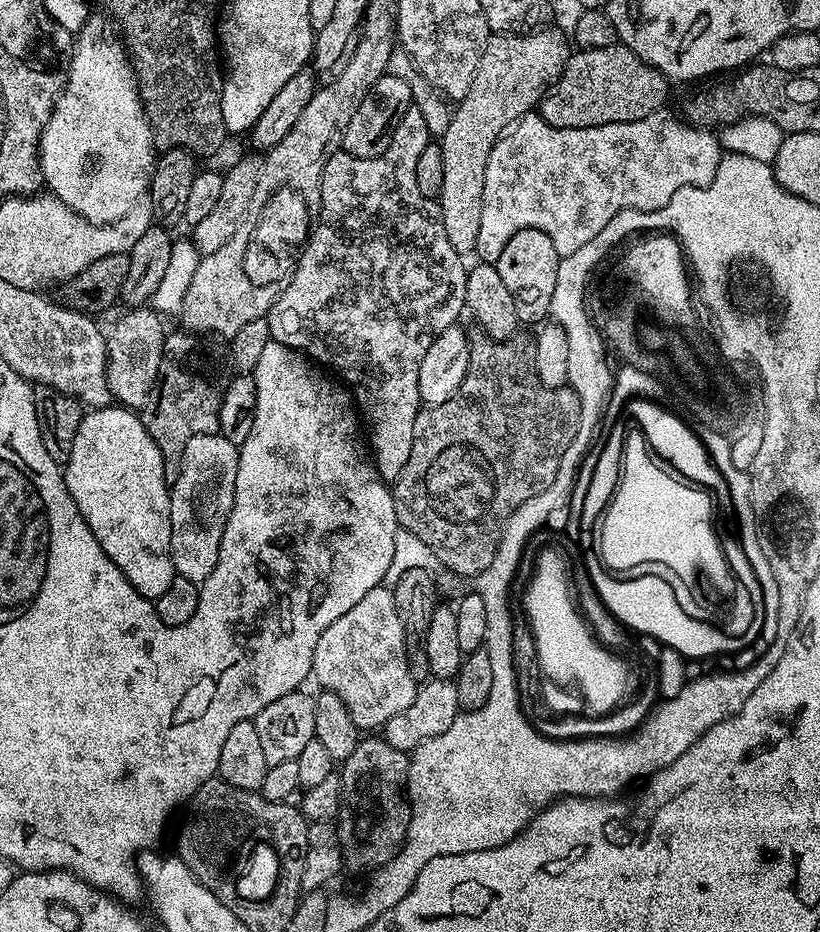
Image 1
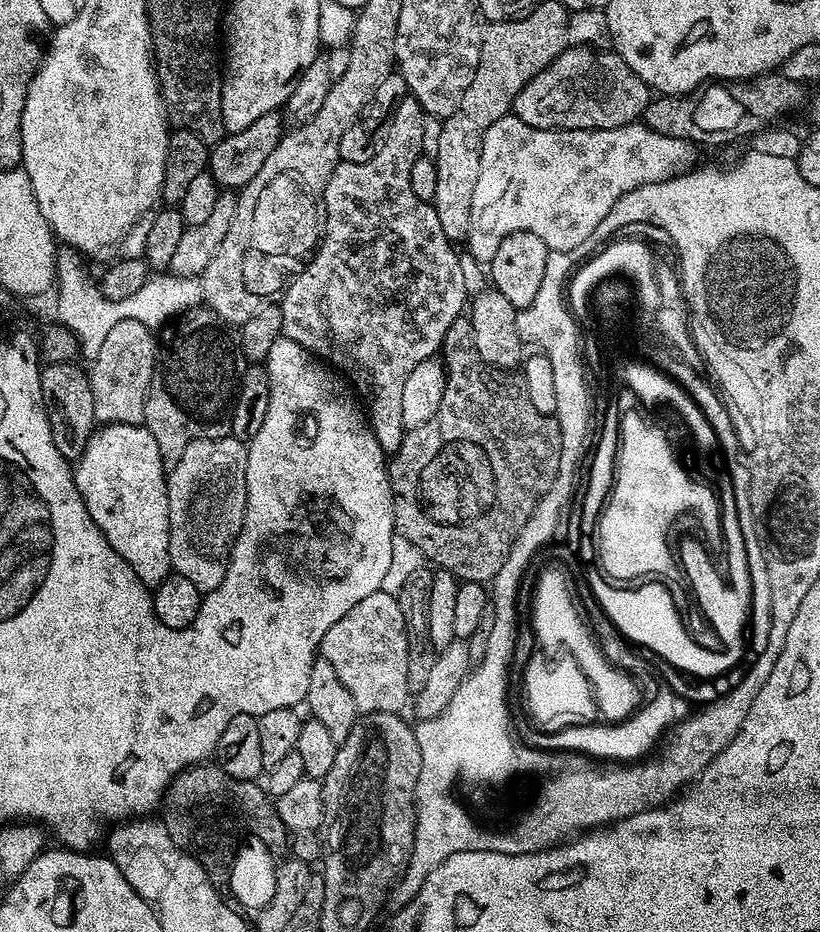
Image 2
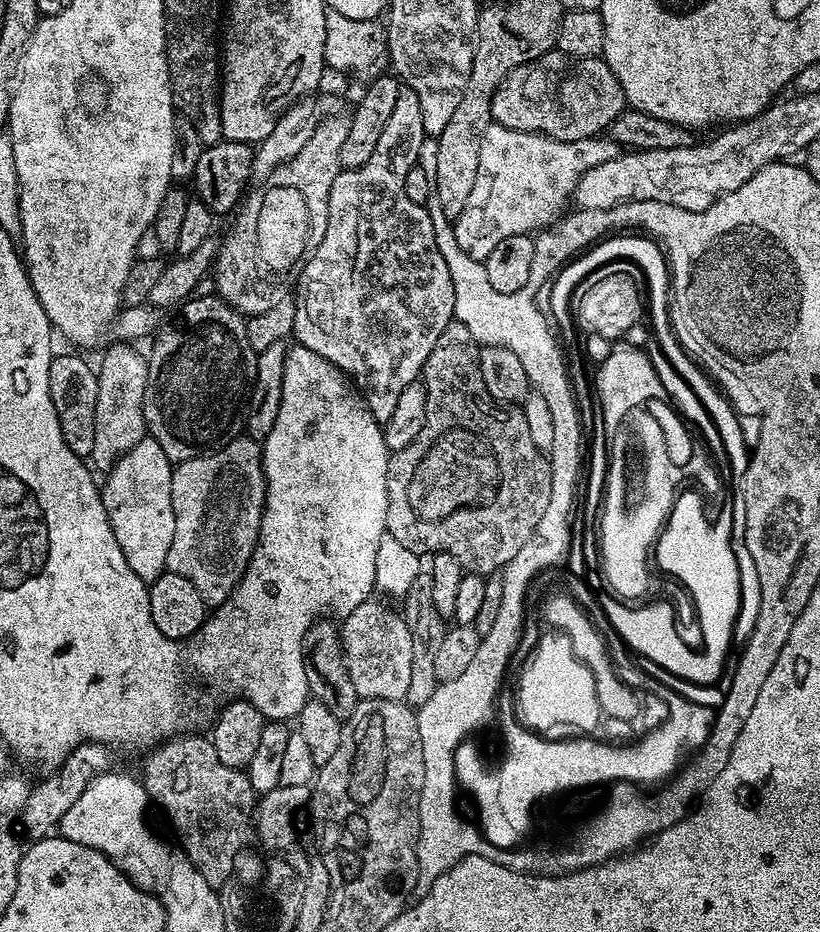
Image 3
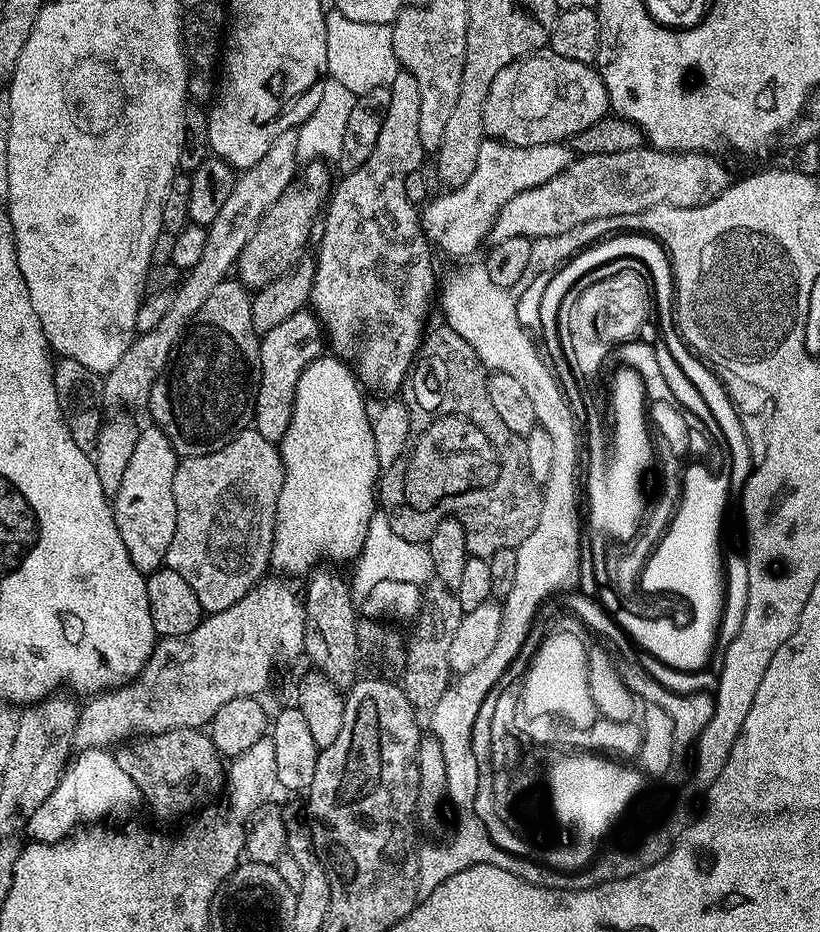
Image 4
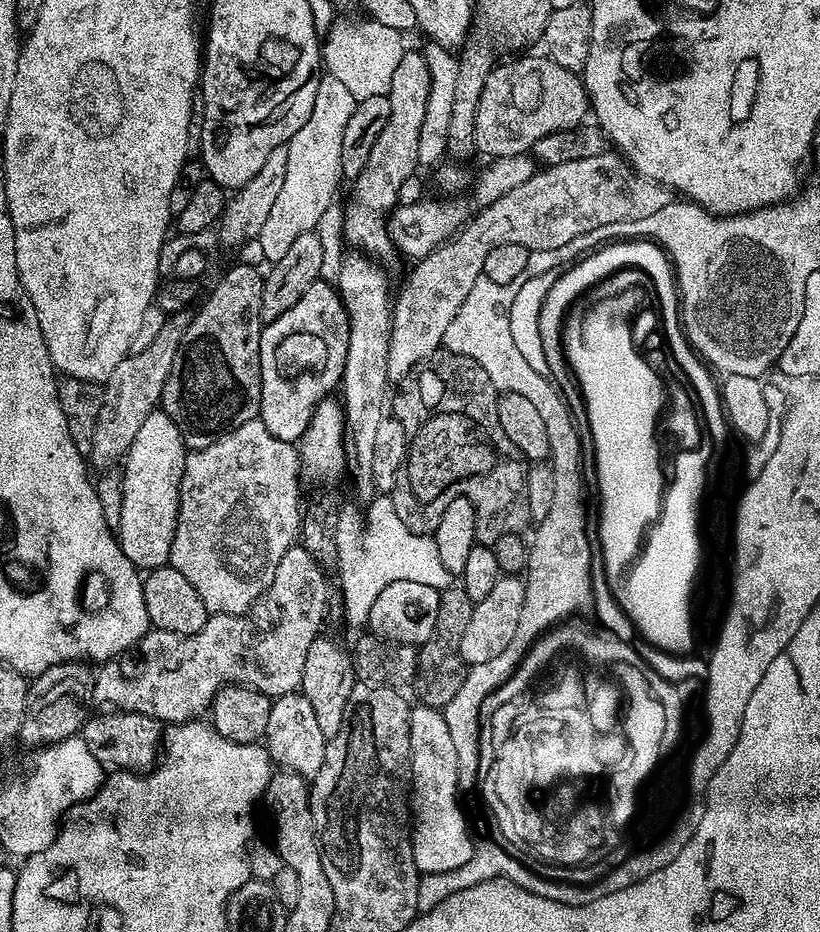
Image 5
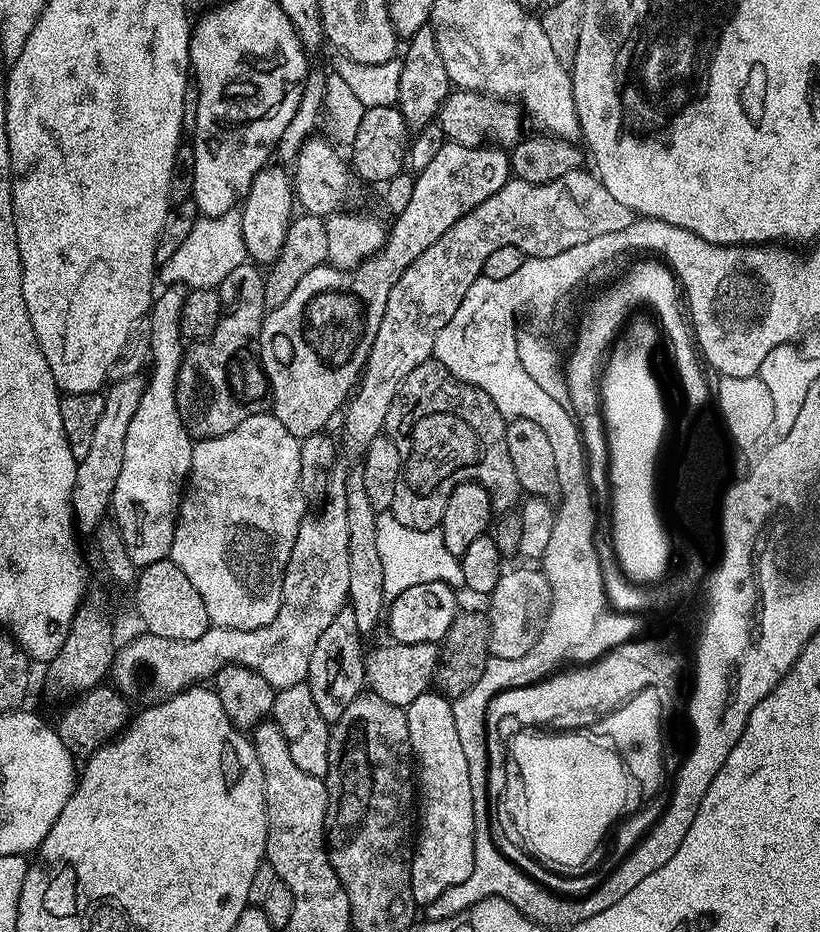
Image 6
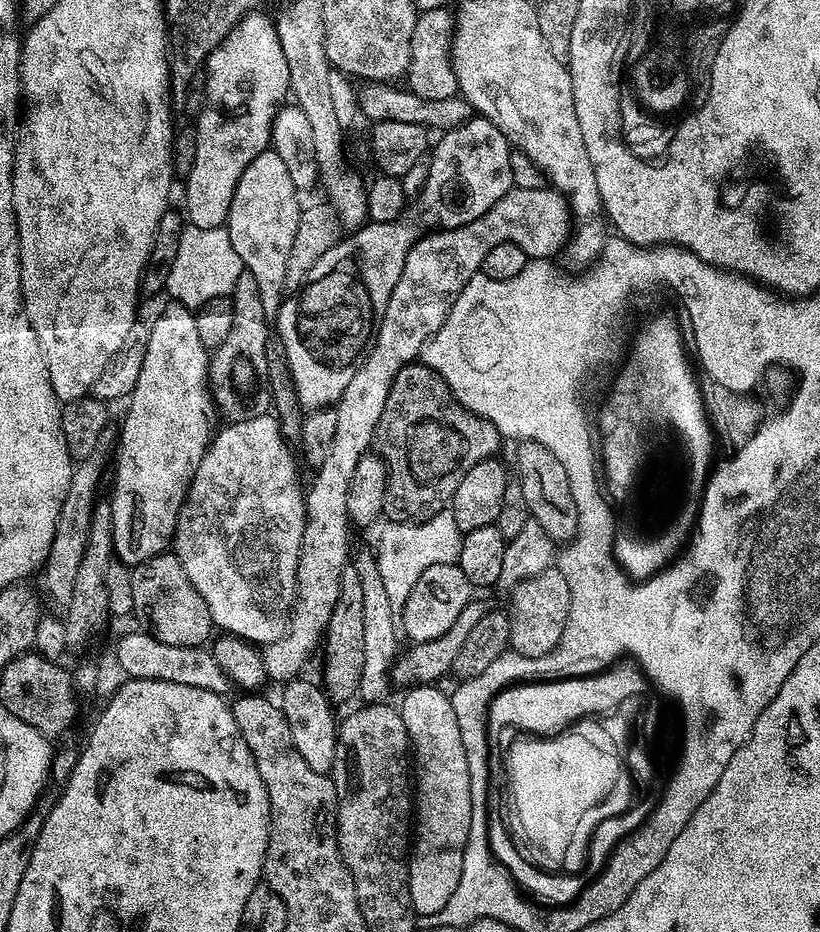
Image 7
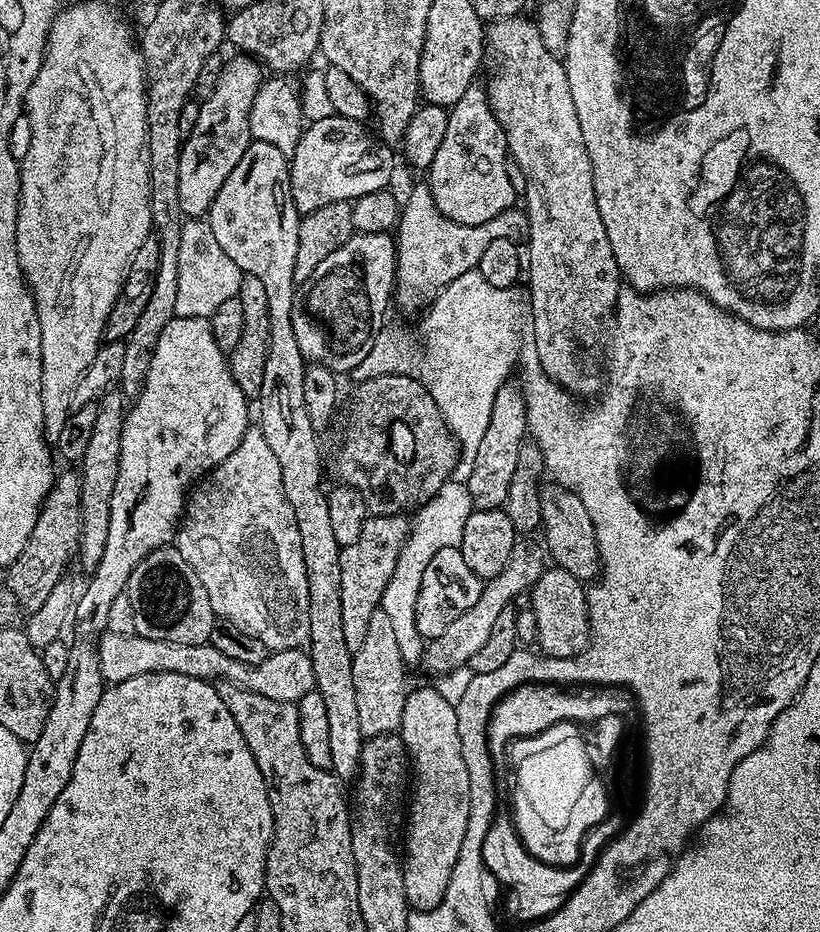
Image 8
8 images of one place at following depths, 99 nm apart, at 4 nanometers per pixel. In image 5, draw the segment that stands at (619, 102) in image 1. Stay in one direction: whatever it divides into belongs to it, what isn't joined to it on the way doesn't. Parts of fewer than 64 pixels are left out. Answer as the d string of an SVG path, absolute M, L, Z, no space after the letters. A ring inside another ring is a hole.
M547 54L524 56L509 64L497 63L478 98L478 110L474 114L475 151L488 156L484 158L531 153L538 138L585 123L589 112L583 79L558 66Z

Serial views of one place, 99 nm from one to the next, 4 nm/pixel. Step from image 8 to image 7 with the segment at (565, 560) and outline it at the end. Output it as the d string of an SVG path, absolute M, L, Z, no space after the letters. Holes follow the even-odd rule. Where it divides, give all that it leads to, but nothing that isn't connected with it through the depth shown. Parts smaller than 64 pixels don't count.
M521 439L520 449L516 452L516 468L514 464L515 479L522 486L522 494L526 497L528 515L536 520L546 534L557 542L573 540L578 530L578 506L574 506L574 494L570 490L570 478L566 478L566 469L562 462L533 440Z

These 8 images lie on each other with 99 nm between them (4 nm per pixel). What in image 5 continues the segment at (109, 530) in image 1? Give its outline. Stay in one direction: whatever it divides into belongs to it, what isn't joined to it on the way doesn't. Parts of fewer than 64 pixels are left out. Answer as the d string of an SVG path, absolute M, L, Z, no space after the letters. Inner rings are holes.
M163 410L151 412L142 422L128 455L122 461L122 522L118 539L122 554L141 570L163 568L170 558L180 505L180 483L184 473L184 439Z

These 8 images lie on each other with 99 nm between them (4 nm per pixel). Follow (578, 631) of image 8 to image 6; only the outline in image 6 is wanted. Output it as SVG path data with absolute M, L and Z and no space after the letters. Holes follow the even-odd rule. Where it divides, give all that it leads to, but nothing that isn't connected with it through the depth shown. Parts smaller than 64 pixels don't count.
M536 566L501 571L498 586L487 597L488 650L498 660L521 660L536 647L545 620L554 608L552 587L543 571Z

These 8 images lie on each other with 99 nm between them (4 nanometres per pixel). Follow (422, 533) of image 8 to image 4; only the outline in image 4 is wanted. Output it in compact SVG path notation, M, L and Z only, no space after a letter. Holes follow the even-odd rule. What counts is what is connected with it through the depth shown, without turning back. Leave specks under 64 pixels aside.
M377 510L370 518L366 542L354 561L354 567L356 573L350 576L350 585L356 598L370 594L370 589L378 586L378 582L414 582L423 586L434 576L427 547L418 542L406 542L406 538L394 534L388 515L382 510Z

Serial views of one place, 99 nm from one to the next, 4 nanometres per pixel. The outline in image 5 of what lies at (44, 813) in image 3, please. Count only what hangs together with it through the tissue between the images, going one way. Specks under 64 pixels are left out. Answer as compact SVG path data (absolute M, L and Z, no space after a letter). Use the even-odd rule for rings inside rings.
M294 546L290 550L286 550L286 554L282 554L282 562L278 562L278 570L274 570L274 582L270 582L266 595L263 597L262 604L268 607L268 613L264 616L264 621L251 620L251 615L231 616L230 614L222 614L217 612L209 615L206 626L202 626L202 630L198 630L198 634L190 634L183 636L182 634L174 634L167 632L161 628L149 630L138 643L127 652L120 656L115 656L113 660L105 660L95 669L95 680L92 686L92 695L95 703L106 704L102 706L111 706L113 709L121 712L137 712L138 714L148 715L152 719L168 724L184 724L188 720L195 720L203 717L205 713L212 707L212 700L218 694L220 688L225 688L228 684L245 684L247 688L258 690L262 694L270 697L278 697L282 694L290 694L299 689L302 682L302 666L306 666L306 650L310 650L310 642L314 642L316 637L321 635L324 624L324 615L328 612L328 580L324 577L325 569L321 566L304 549L303 546Z

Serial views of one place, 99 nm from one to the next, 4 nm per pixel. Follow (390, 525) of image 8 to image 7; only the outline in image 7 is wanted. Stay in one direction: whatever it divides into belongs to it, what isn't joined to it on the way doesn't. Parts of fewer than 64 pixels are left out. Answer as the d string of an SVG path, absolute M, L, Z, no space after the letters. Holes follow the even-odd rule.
M355 567L344 569L342 582L338 590L338 602L334 602L334 614L322 639L324 652L324 680L322 687L333 701L348 700L360 691L362 678L362 633L364 629L364 610L362 607L362 582Z

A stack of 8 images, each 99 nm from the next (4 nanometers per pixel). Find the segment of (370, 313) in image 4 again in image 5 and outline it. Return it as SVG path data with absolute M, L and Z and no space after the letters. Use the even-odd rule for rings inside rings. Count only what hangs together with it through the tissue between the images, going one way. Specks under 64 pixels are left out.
M405 50L401 62L395 67L387 94L390 118L386 118L386 126L382 126L382 134L378 134L378 142L374 142L374 150L370 150L370 158L366 158L366 166L362 166L362 174L354 178L352 201L344 212L345 238L356 247L353 249L380 262L390 259L394 253L392 236L388 232L388 215L397 207L402 182L417 171L418 136L425 121L430 92L430 69L423 51Z

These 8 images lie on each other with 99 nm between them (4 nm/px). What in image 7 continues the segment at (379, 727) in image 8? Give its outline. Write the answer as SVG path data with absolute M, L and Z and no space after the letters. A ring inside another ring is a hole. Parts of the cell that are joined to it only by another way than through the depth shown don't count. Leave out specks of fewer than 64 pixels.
M371 551L368 552L360 552L357 554L355 553L354 556L354 567L356 569L356 573L358 574L358 578L362 582L362 607L364 610L364 629L362 633L362 678L360 679L360 691L358 693L359 699L364 702L384 702L389 699L388 697L388 686L390 687L390 673L393 668L393 664L398 659L398 651L396 652L396 647L399 646L401 637L398 635L398 617L394 614L394 610L390 610L390 601L388 595L386 594L385 586L382 582L382 574L378 574L378 566L376 565L376 558L375 555Z

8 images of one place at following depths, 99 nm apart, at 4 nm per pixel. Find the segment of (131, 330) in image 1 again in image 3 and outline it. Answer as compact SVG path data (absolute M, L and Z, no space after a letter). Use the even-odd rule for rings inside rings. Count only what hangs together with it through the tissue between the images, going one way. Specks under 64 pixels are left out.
M115 343L105 350L96 373L98 402L94 422L94 450L90 464L100 474L106 474L129 449L146 438L144 395L148 385L148 362L143 355L140 357L139 350L131 343Z

